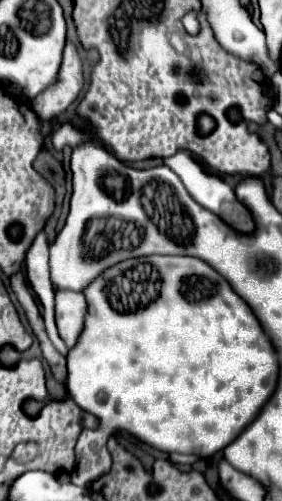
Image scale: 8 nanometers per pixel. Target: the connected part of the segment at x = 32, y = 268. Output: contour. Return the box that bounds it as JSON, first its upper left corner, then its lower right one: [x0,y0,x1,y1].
[25,231,67,355]

